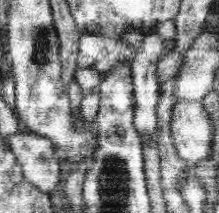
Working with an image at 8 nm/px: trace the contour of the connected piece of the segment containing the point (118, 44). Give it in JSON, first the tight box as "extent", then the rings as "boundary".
{"extent":[76,31,134,73],"boundary":[[[84,31],[79,39],[79,54],[76,66],[79,69],[94,69],[100,73],[114,70],[122,62],[132,62],[134,51],[121,39],[110,39]]]}

